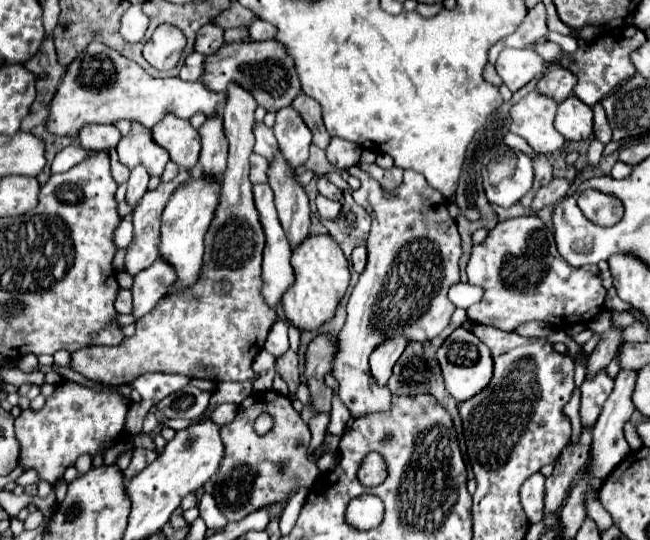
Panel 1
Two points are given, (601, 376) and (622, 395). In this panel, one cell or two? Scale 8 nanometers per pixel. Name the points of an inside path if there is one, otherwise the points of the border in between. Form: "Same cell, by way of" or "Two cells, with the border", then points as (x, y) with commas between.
Two cells, with the border (591, 429), (595, 427), (596, 421), (599, 419), (600, 413), (602, 412), (604, 403), (606, 403), (608, 397), (612, 394), (615, 385), (615, 379)

